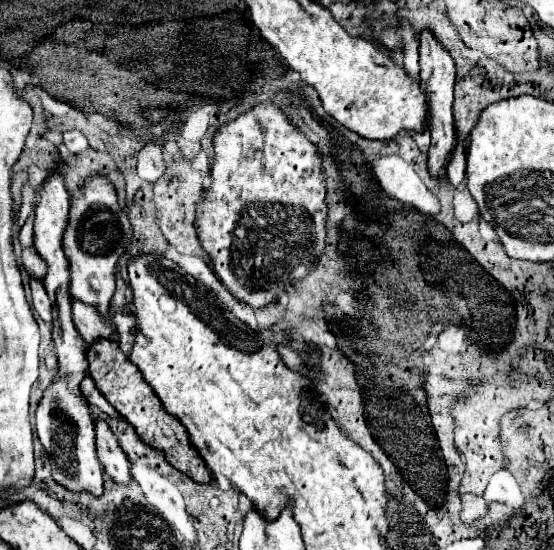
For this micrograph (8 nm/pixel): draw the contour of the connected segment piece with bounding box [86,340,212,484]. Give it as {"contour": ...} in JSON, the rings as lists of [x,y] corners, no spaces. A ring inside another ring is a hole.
{"contour":[[[98,340],[96,344],[92,344],[88,348],[86,360],[88,360],[90,378],[94,380],[98,390],[118,410],[118,414],[134,426],[134,430],[138,432],[138,436],[144,444],[160,450],[166,456],[168,464],[172,464],[176,470],[182,468],[186,472],[186,476],[190,476],[192,480],[196,480],[200,484],[210,484],[212,482],[212,474],[206,468],[198,448],[192,444],[192,440],[188,436],[188,430],[180,424],[180,420],[176,420],[172,414],[164,412],[164,408],[160,404],[160,398],[156,396],[156,392],[152,392],[150,384],[140,376],[140,370],[136,370],[134,364],[128,362],[128,358],[120,352],[118,342]]]}

